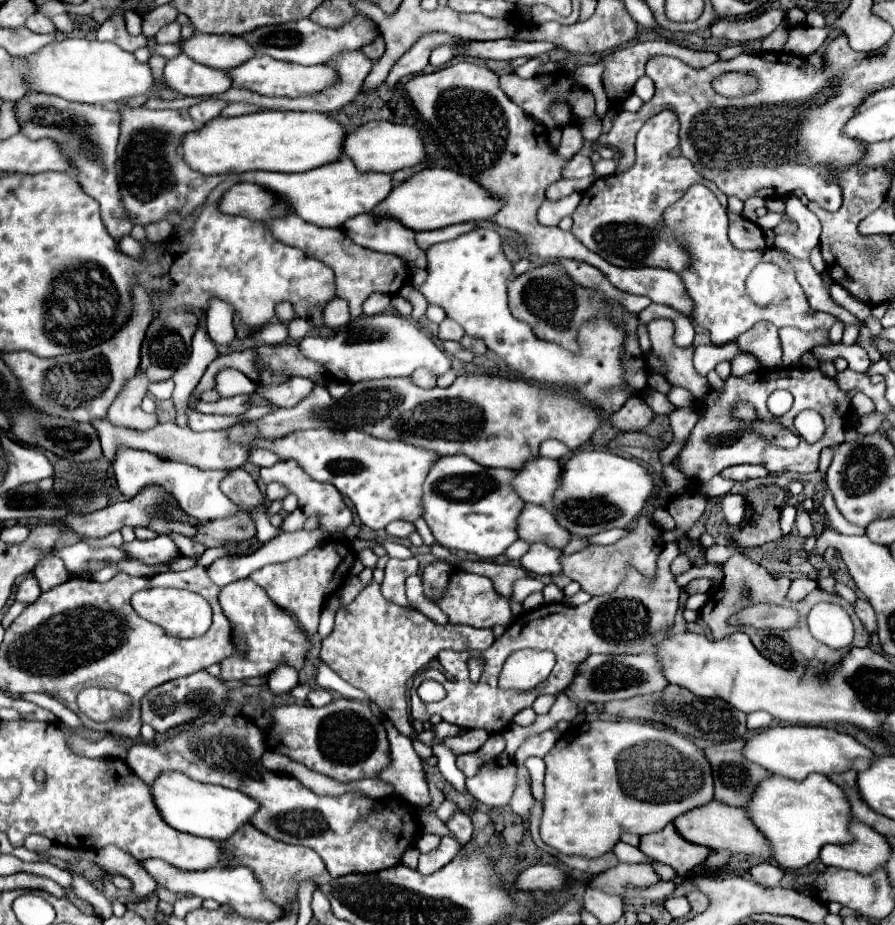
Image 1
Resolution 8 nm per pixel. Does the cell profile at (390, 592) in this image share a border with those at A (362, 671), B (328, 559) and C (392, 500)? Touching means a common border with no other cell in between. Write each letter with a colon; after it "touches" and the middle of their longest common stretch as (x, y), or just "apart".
A: touches (389, 599)
B: apart
C: apart

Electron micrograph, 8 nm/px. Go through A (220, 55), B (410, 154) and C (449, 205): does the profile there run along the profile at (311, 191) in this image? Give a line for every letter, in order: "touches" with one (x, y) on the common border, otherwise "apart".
A: apart
B: touches (363, 170)
C: touches (385, 198)

